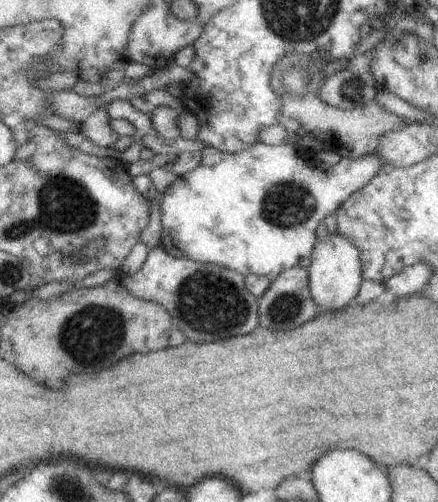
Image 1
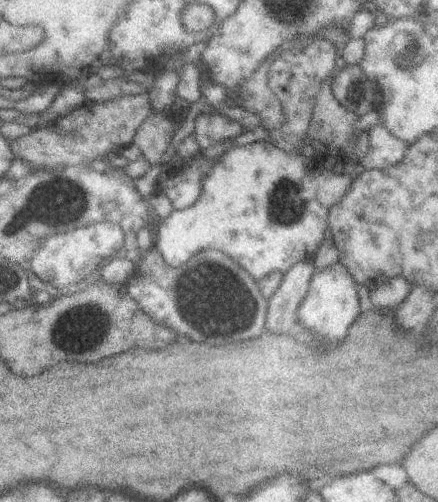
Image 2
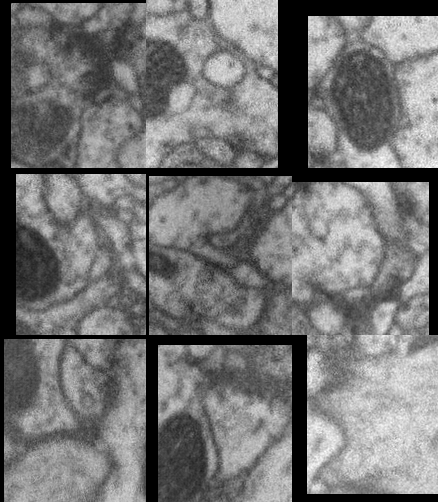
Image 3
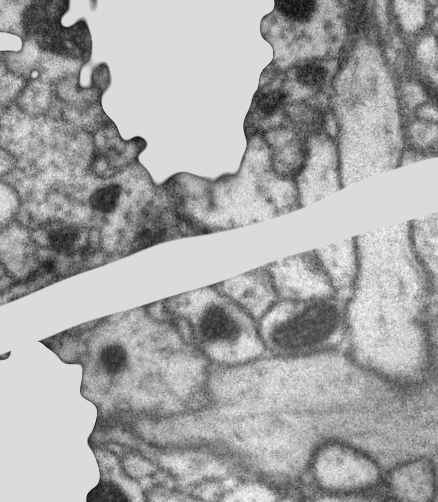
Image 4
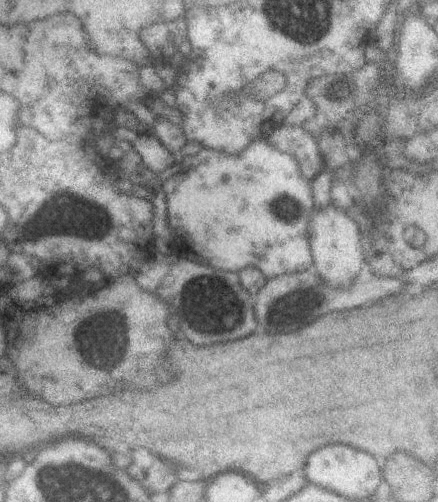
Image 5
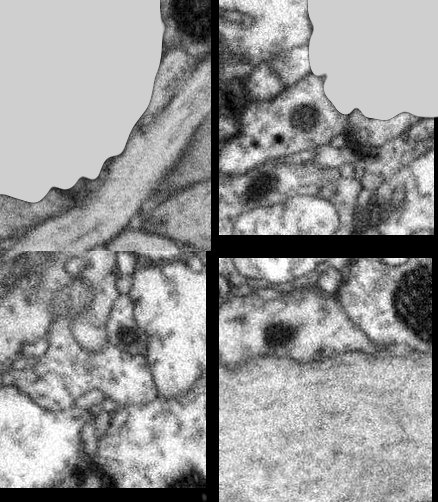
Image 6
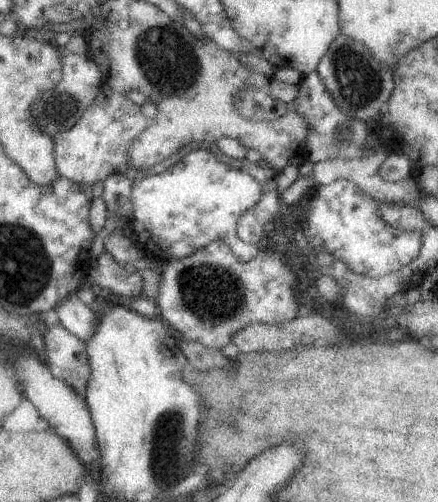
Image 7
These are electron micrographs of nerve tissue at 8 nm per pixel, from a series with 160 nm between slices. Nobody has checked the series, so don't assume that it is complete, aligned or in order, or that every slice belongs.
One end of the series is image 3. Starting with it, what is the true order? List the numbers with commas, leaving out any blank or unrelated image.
3, 7, 6, 2, 1, 5, 4

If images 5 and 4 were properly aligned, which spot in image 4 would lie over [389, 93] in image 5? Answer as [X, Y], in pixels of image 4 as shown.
[383, 72]

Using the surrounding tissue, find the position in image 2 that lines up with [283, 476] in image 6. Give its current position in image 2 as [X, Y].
[71, 470]

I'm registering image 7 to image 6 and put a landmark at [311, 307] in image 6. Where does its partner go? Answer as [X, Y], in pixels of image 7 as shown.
[338, 301]

